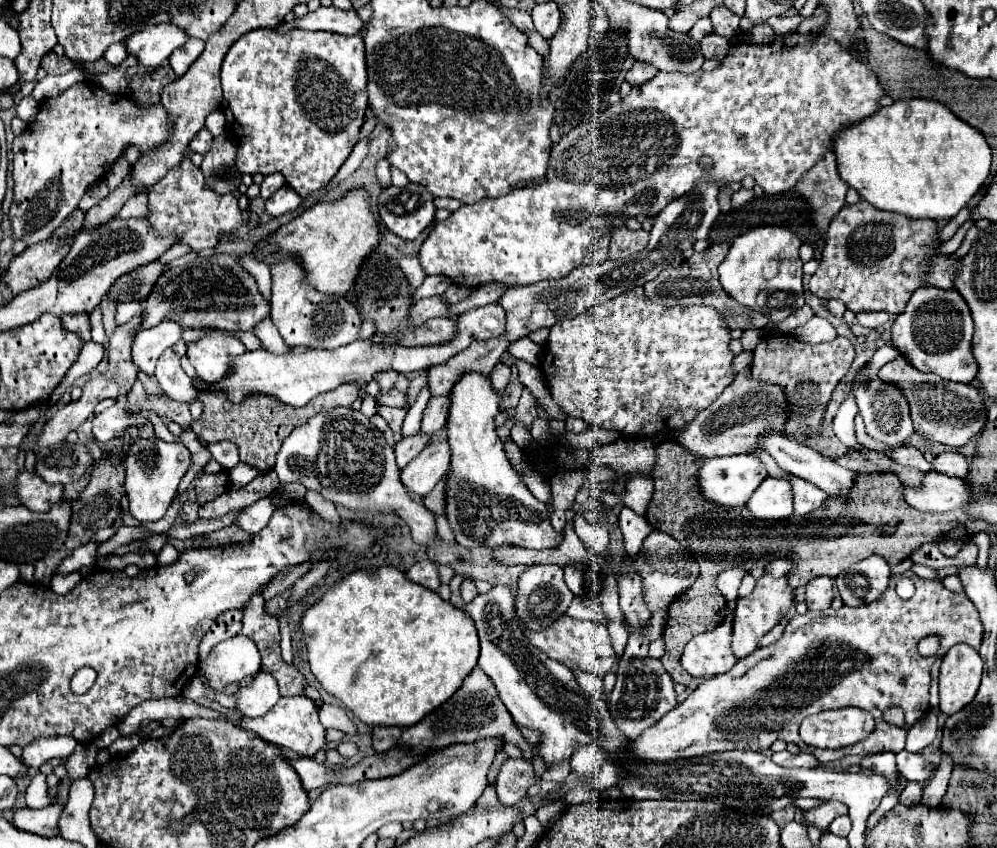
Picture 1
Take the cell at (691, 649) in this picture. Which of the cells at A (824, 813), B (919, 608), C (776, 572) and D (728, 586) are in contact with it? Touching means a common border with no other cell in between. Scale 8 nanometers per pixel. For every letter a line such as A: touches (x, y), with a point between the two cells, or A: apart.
A: apart
B: touches (722, 672)
C: touches (730, 639)
D: apart

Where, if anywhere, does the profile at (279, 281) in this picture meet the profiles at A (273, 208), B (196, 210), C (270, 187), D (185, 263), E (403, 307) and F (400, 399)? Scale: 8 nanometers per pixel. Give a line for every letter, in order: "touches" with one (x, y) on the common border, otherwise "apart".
A: apart
B: apart
C: apart
D: touches (270, 308)
E: touches (358, 311)
F: apart

